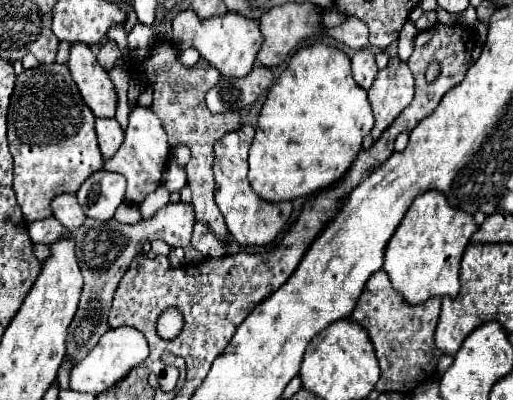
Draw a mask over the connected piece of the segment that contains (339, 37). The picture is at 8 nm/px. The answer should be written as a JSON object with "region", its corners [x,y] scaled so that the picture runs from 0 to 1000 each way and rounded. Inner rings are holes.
{"region":[[[676,43],[661,68],[637,73],[637,88],[653,103],[676,113],[680,123],[712,123],[719,113],[712,63],[696,43]]]}

